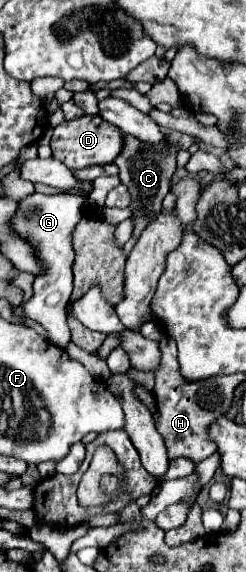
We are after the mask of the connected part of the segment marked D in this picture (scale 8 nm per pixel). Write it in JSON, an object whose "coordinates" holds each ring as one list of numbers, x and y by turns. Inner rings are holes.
{"coordinates":[[84,115,84,117,74,119,74,121,64,121,54,129,52,137,54,139,52,139,50,147,54,151,54,159,62,161,70,169,82,169,82,167,88,167,88,165,112,163,122,149,120,129,116,129,114,125,108,125,102,117]]}

